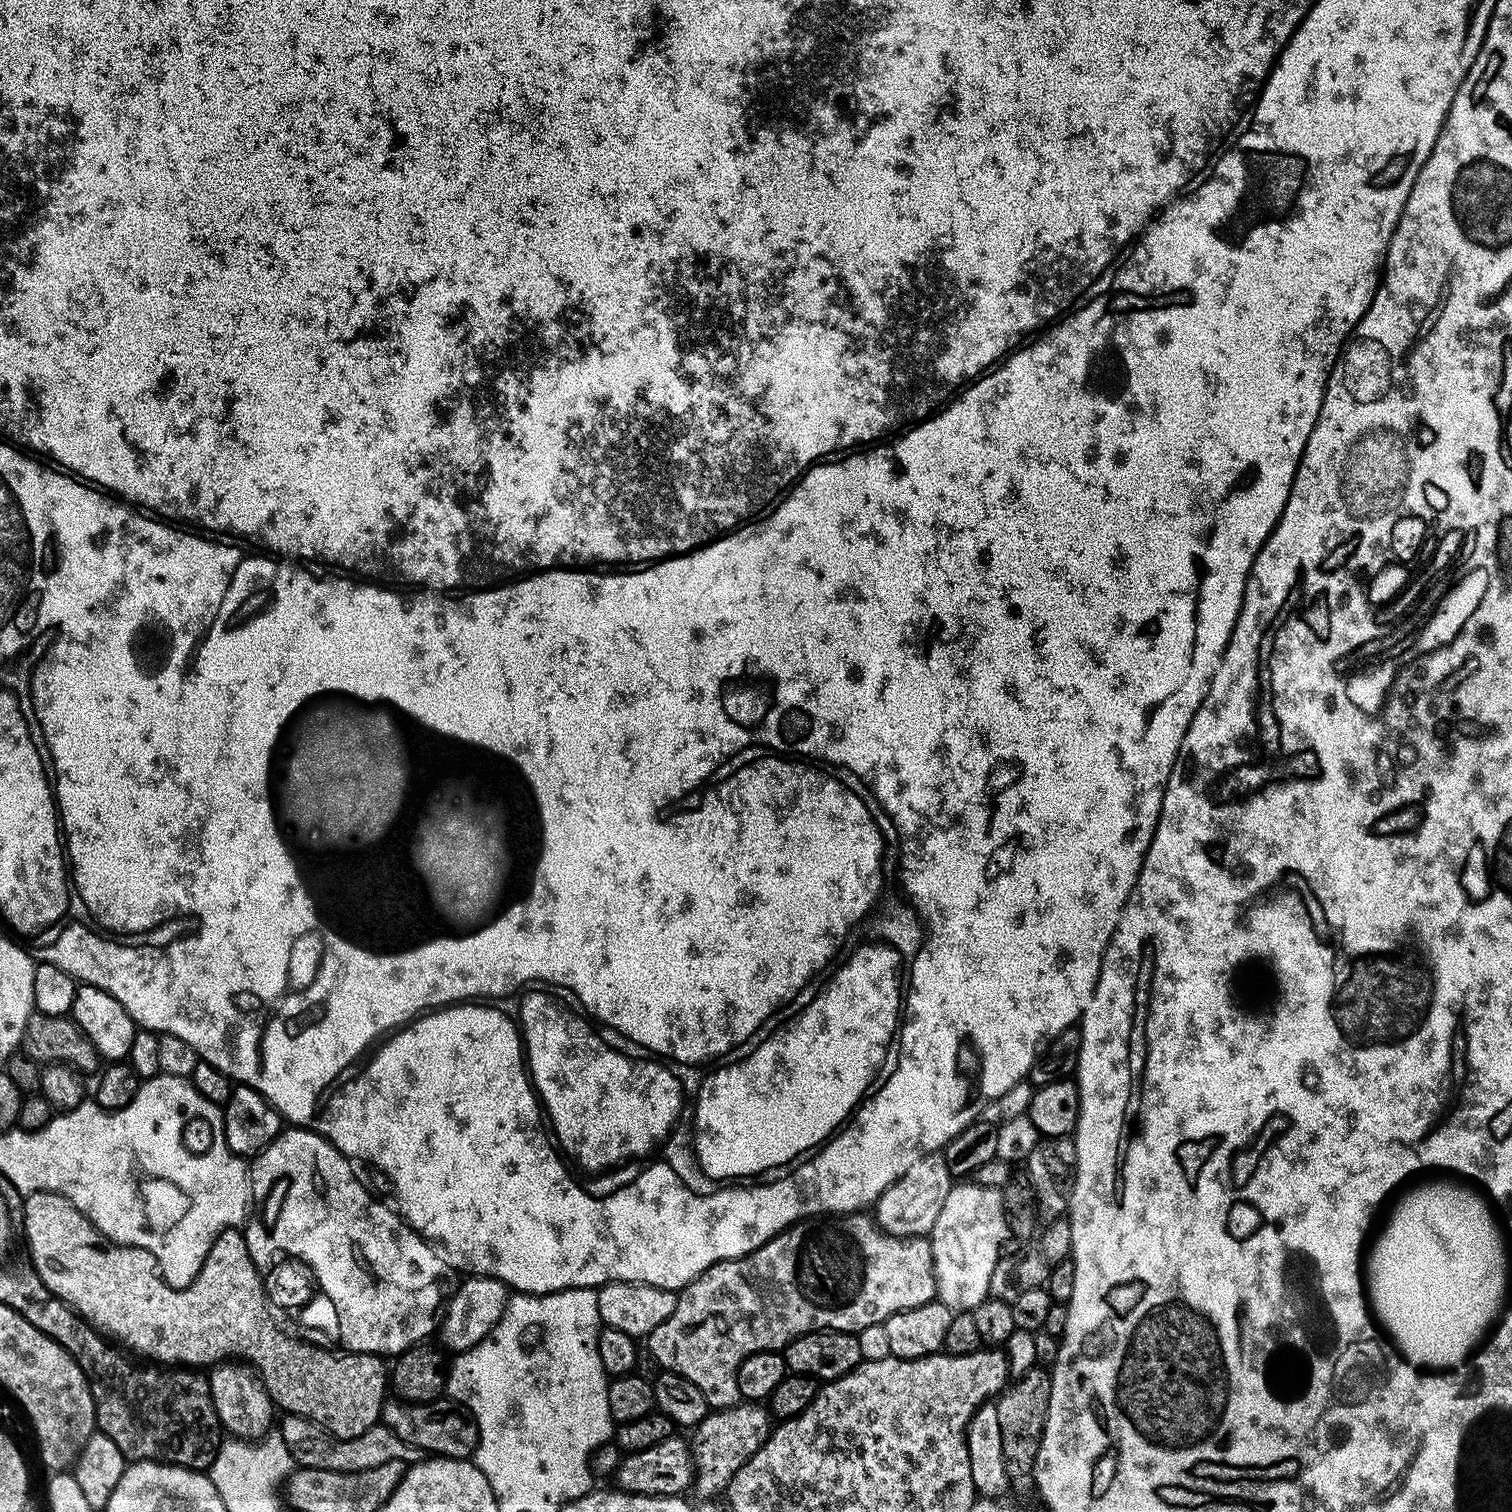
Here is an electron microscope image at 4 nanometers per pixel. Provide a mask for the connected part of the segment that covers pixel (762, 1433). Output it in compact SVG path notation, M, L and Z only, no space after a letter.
M741 1402L734 1408L721 1408L709 1411L690 1436L692 1463L694 1465L694 1492L708 1500L725 1491L728 1483L738 1474L738 1470L771 1434L774 1427L769 1409L760 1402Z

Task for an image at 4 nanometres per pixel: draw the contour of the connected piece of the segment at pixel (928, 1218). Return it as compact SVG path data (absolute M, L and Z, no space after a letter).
M932 1152L914 1162L914 1166L906 1170L901 1180L895 1180L876 1199L874 1219L880 1225L880 1231L889 1232L891 1236L927 1237L934 1222L938 1222L938 1214L942 1214L942 1206L953 1187L954 1178L946 1166L943 1155L940 1152Z

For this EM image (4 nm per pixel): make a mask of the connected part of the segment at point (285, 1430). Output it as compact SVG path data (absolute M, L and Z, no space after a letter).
M291 1414L283 1418L285 1420L281 1422L280 1428L278 1424L278 1435L284 1439L284 1445L288 1447L288 1453L291 1454L293 1461L302 1468L321 1468L331 1472L357 1472L358 1470L370 1470L374 1466L382 1466L382 1462L394 1462L395 1460L416 1462L422 1456L419 1448L412 1448L406 1442L402 1442L390 1429L383 1426L366 1430L366 1434L353 1440L337 1440L335 1436L329 1436L320 1425L313 1424L311 1420Z

